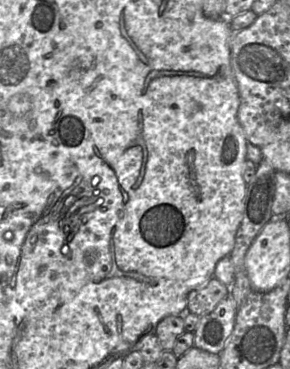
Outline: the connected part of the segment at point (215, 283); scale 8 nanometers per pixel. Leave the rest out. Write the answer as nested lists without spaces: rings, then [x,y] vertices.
[[[211,277],[205,284],[189,292],[185,309],[197,316],[208,314],[229,295],[230,287]]]

